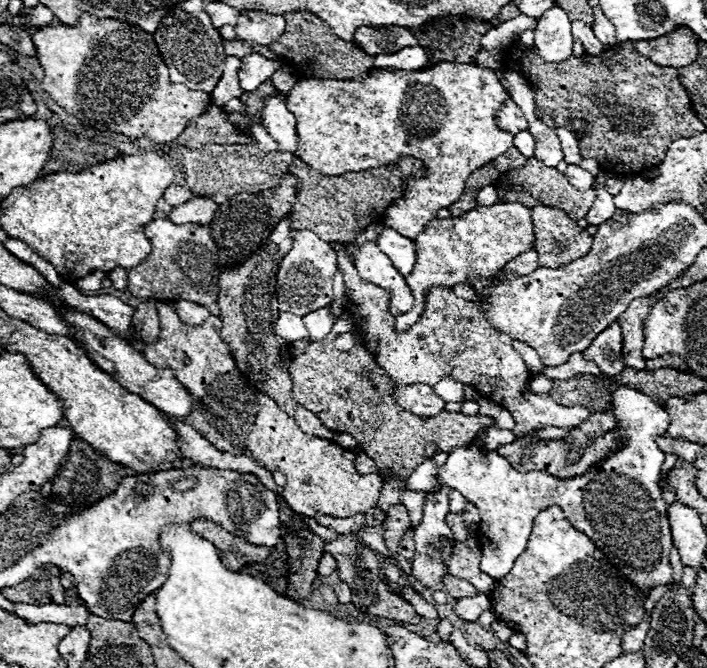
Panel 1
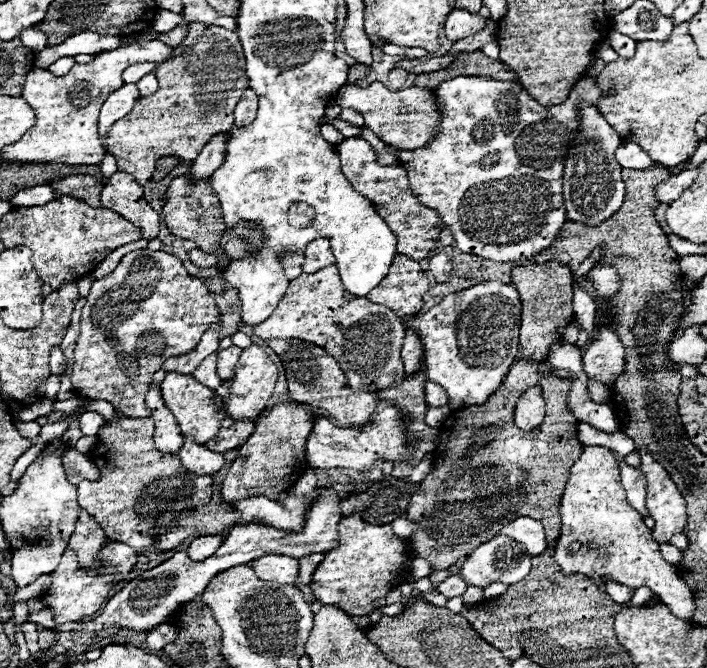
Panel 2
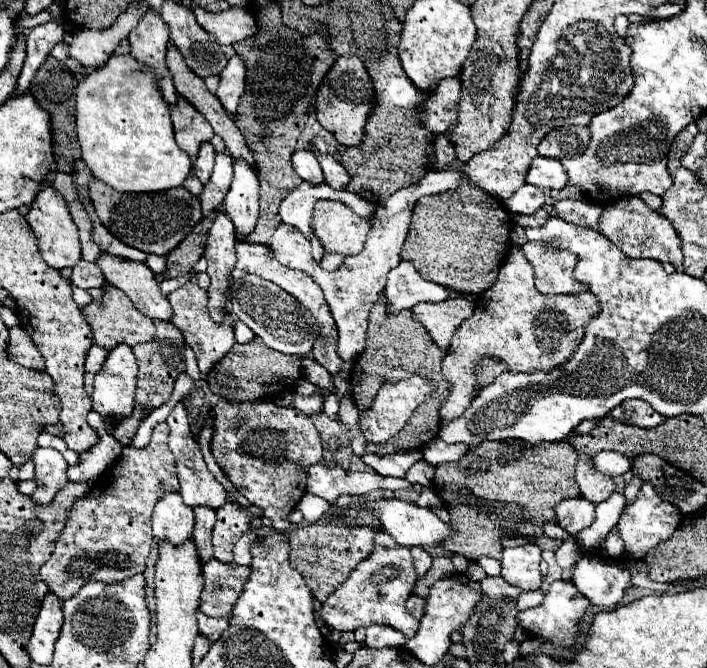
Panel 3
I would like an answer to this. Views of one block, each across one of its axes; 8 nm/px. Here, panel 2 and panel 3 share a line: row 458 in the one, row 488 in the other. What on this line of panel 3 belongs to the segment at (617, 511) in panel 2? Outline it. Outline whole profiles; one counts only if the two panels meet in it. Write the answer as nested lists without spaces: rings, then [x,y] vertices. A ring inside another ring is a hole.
[[[578,452],[578,464],[576,464],[576,484],[580,488],[580,496],[598,504],[612,496],[616,490],[616,484],[610,476],[598,472],[592,466],[592,458],[584,452]]]

